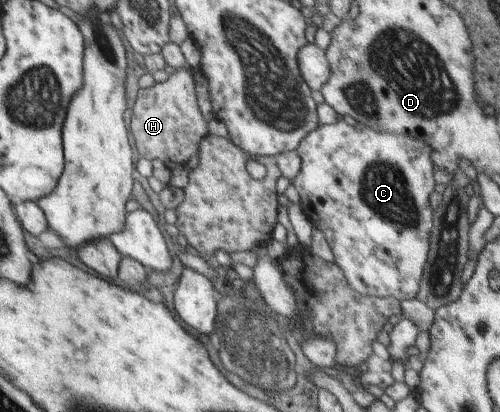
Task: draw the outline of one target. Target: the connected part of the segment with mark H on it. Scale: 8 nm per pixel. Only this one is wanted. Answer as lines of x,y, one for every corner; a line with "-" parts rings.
187,64
174,69
163,82
137,89
135,104
131,109
131,136
138,155
165,164
185,163
198,150
200,140
207,134
207,123
197,107
193,77

